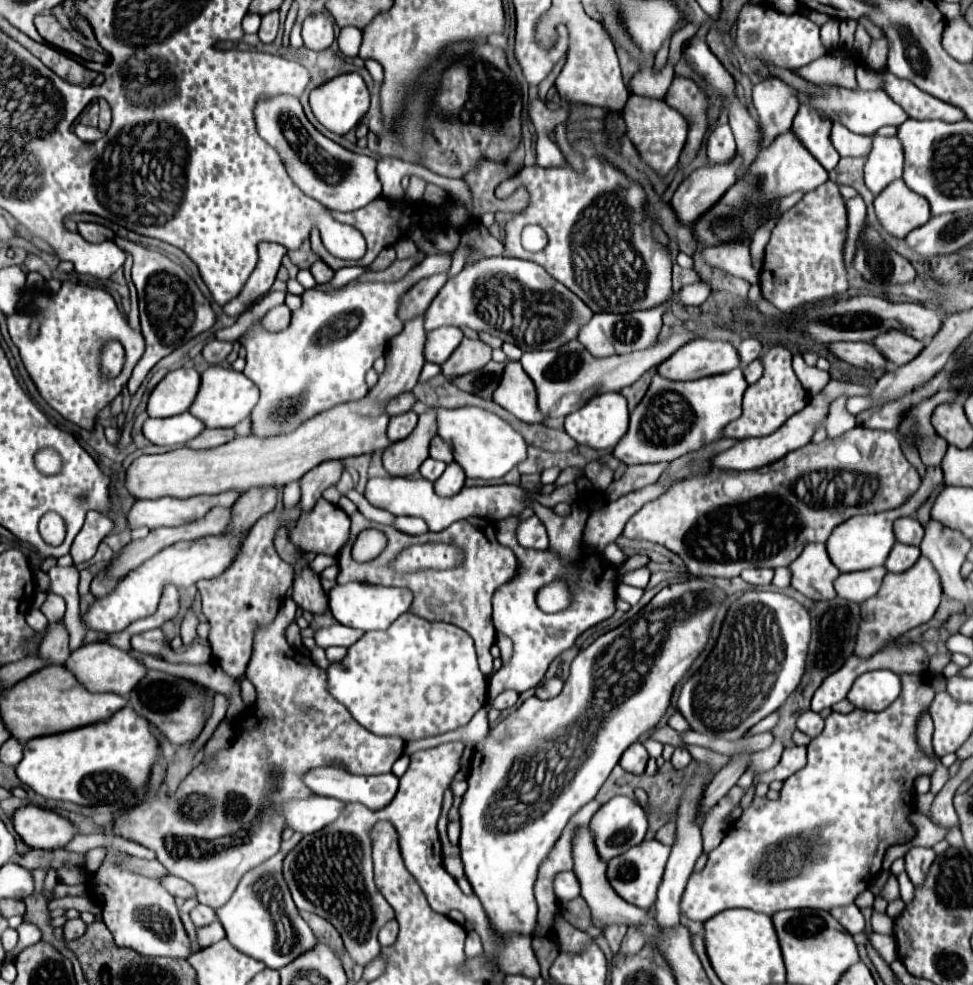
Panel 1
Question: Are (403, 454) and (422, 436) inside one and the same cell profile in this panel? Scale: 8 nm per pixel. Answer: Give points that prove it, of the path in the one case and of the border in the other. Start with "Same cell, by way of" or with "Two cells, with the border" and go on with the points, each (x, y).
Same cell, by way of (414, 448)

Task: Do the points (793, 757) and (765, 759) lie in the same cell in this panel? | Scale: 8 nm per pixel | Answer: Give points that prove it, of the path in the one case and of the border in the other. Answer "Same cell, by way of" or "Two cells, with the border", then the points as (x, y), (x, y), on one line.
Two cells, with the border (756, 776), (777, 766), (785, 747)

